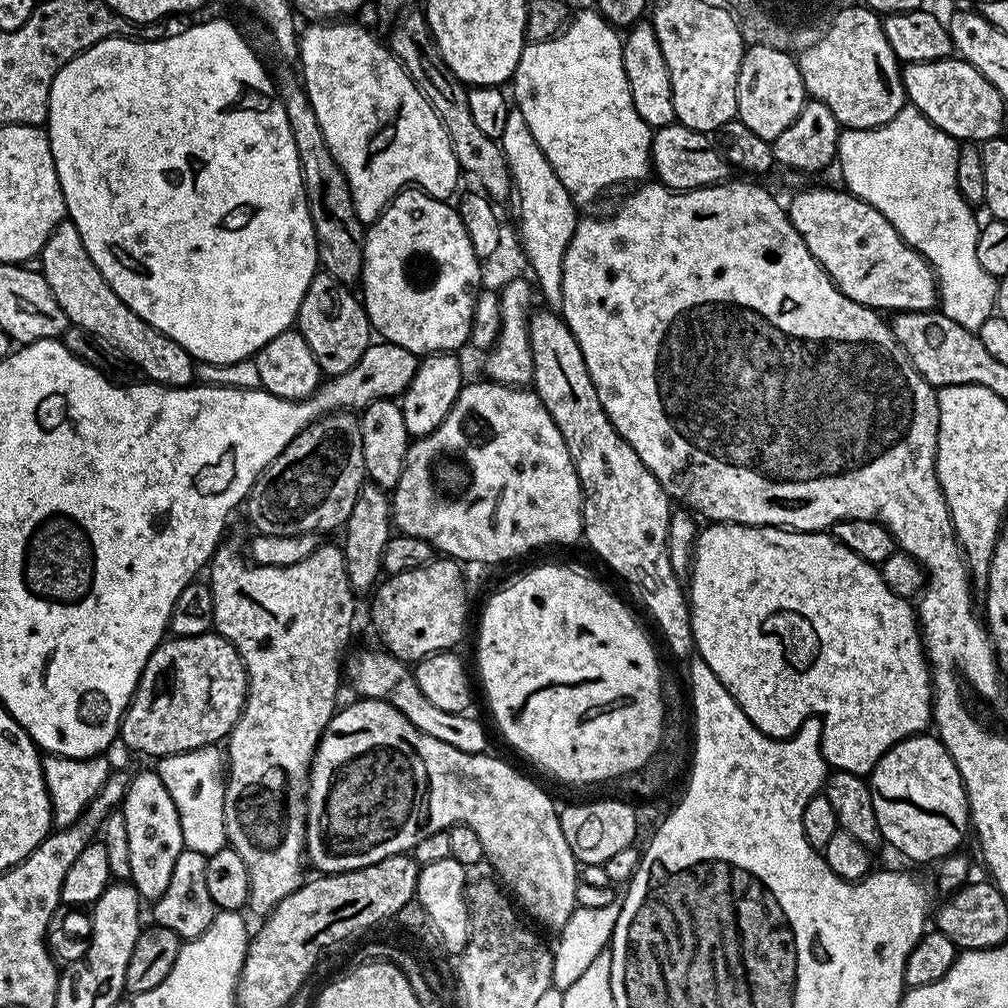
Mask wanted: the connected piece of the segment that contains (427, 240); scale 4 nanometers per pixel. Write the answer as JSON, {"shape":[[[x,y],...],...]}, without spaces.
{"shape":[[[409,186],[388,203],[387,208],[381,212],[380,216],[372,224],[367,225],[364,233],[364,275],[362,277],[364,292],[362,291],[362,303],[368,315],[368,323],[379,335],[380,332],[384,335],[381,337],[387,343],[397,344],[417,354],[452,354],[457,351],[455,348],[460,348],[463,344],[467,345],[469,343],[468,335],[472,325],[474,302],[476,301],[476,293],[481,287],[482,260],[476,256],[474,248],[471,246],[470,238],[467,237],[466,227],[463,226],[459,211],[453,205],[451,208],[450,205],[451,203],[443,200],[436,200],[433,196],[420,191],[415,186]]]}

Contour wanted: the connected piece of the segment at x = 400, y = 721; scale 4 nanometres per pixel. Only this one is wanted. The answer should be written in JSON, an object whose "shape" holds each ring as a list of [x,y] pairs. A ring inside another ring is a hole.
{"shape":[[[357,699],[356,704],[349,708],[341,708],[332,717],[332,721],[324,727],[320,735],[320,743],[316,746],[316,754],[310,765],[308,778],[308,791],[306,793],[306,856],[320,874],[334,872],[353,872],[359,868],[370,866],[374,862],[382,862],[382,858],[399,856],[411,853],[426,838],[435,832],[442,832],[453,828],[456,824],[465,824],[478,834],[478,842],[482,842],[484,860],[492,863],[492,868],[497,872],[499,883],[510,893],[511,899],[525,913],[529,912],[540,924],[548,928],[559,930],[570,918],[570,914],[578,905],[576,902],[576,885],[578,883],[578,861],[566,842],[566,834],[562,834],[560,813],[557,805],[552,805],[552,800],[531,780],[523,776],[516,768],[511,768],[504,760],[496,756],[488,756],[484,752],[463,752],[446,742],[438,742],[438,738],[430,738],[430,734],[422,734],[422,730],[415,728],[398,709],[391,708],[381,700]]]}

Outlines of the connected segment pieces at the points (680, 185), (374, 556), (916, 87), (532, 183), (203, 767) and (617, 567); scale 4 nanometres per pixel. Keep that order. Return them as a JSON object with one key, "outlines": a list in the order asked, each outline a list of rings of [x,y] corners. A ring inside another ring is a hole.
{"outlines":[[[[679,122],[653,131],[650,168],[654,176],[656,172],[655,179],[659,183],[677,192],[689,192],[691,188],[708,188],[711,184],[727,181],[730,176],[728,163],[720,156],[713,137],[707,132],[690,130]]],[[[365,482],[358,490],[358,498],[354,498],[354,510],[350,510],[350,518],[342,526],[343,532],[346,578],[353,593],[361,594],[360,592],[368,591],[371,593],[381,579],[383,552],[386,550],[388,540],[394,535],[389,493],[374,483]]],[[[959,58],[904,64],[904,94],[907,103],[957,142],[995,140],[1004,128],[1006,102],[970,62]]],[[[509,111],[506,130],[502,130],[498,143],[504,151],[508,172],[512,176],[514,201],[520,211],[519,241],[528,259],[528,267],[531,275],[536,275],[539,295],[541,292],[548,303],[545,305],[549,309],[559,310],[562,306],[562,262],[566,246],[570,246],[570,238],[576,229],[578,205],[566,186],[562,186],[558,174],[554,174],[554,166],[550,166],[546,154],[542,154],[542,146],[538,146],[534,134],[530,134],[530,126],[526,126],[526,118],[522,118],[520,112]]],[[[216,746],[195,748],[182,754],[159,757],[157,764],[160,765],[155,765],[154,771],[162,778],[162,786],[170,790],[170,798],[174,798],[174,810],[178,810],[178,822],[182,822],[184,847],[206,857],[218,854],[218,850],[228,844],[221,749]]],[[[552,310],[533,311],[528,317],[528,329],[530,330],[530,350],[534,358],[534,374],[532,375],[532,384],[537,396],[546,406],[546,410],[550,414],[550,418],[554,418],[554,426],[558,426],[558,430],[562,434],[562,438],[566,442],[566,450],[570,450],[570,458],[574,462],[574,470],[580,479],[580,495],[582,497],[582,511],[584,514],[584,522],[582,525],[582,536],[588,544],[625,580],[628,584],[633,584],[636,587],[636,592],[640,595],[640,600],[644,603],[644,608],[650,615],[656,619],[656,624],[660,627],[662,635],[668,639],[668,648],[676,656],[684,656],[688,658],[693,655],[694,645],[692,643],[692,613],[690,611],[689,601],[686,599],[685,589],[680,589],[682,584],[681,579],[677,576],[670,566],[670,558],[668,557],[668,522],[671,516],[670,497],[664,492],[664,487],[658,482],[658,478],[654,478],[654,474],[650,474],[650,470],[642,462],[642,458],[638,458],[638,454],[634,454],[634,450],[629,444],[622,439],[614,430],[614,426],[610,422],[610,418],[606,418],[606,414],[602,410],[602,402],[598,402],[598,390],[594,390],[594,382],[590,378],[590,370],[586,370],[586,362],[582,358],[582,350],[578,346],[578,342],[574,338],[574,334],[568,329],[567,322],[564,321],[563,315],[557,314]]]]}

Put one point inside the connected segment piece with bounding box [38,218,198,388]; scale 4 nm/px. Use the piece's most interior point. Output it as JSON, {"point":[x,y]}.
{"point":[90,303]}

